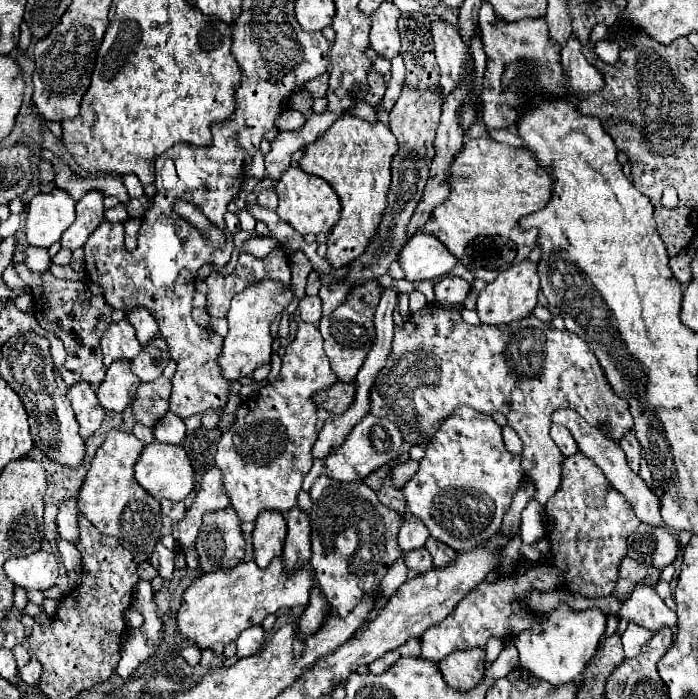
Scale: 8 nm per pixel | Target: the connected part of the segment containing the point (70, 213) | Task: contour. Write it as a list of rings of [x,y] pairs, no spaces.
[[[64,189],[38,193],[26,207],[26,241],[50,247],[74,221],[74,199]]]

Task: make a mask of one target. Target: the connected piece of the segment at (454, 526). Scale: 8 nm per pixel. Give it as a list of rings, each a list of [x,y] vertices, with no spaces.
[[[456,409],[456,413],[452,413],[444,425],[440,425],[436,435],[426,445],[418,473],[402,487],[402,493],[406,497],[408,509],[428,527],[432,537],[456,551],[470,551],[500,531],[502,517],[510,509],[512,497],[518,491],[522,479],[524,471],[520,467],[520,455],[506,451],[500,425],[476,409]]]

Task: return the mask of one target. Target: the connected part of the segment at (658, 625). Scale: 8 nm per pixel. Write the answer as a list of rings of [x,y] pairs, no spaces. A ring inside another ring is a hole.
[[[650,585],[636,587],[636,591],[624,601],[618,611],[620,619],[634,621],[646,629],[660,631],[662,627],[676,627],[676,613],[666,607],[666,603],[658,597],[656,589]]]

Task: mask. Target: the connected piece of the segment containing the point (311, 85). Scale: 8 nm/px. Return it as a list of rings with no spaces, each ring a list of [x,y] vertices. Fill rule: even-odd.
[[[322,73],[320,77],[306,81],[304,87],[306,87],[306,91],[308,91],[312,97],[324,97],[324,95],[326,95],[326,89],[328,89],[328,73]]]

